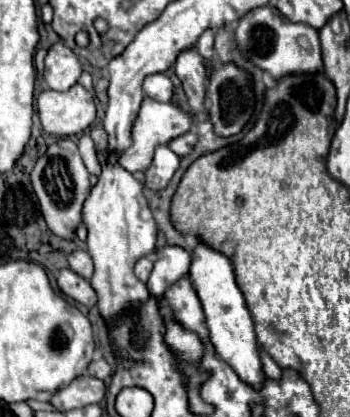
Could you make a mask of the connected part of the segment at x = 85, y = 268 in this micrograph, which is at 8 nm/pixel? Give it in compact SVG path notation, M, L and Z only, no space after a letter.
M77 249L77 251L73 251L73 253L69 255L69 267L71 267L75 273L79 273L81 277L85 277L85 279L91 279L91 275L93 275L91 255L89 255L87 251L83 251L83 249Z

